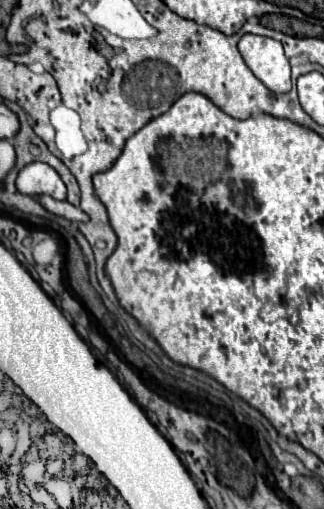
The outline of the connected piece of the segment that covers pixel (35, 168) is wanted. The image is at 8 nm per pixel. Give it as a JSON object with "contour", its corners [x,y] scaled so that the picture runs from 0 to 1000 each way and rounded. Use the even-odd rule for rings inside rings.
{"contour":[[[123,316],[93,320],[62,336],[49,352],[49,371],[93,387],[154,383],[179,395],[204,391],[204,367],[191,352],[179,348],[179,340],[154,324],[123,320]]]}

